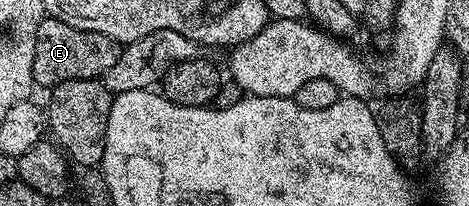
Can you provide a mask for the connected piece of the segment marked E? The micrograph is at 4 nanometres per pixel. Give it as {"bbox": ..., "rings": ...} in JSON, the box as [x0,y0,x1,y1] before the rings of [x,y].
{"bbox":[32,16,117,88],"rings":[[[45,16],[38,24],[34,40],[32,81],[37,87],[51,88],[66,80],[100,80],[106,72],[110,72],[110,68],[114,68],[117,53],[117,43],[102,36],[102,32],[86,32],[57,18]]]}

